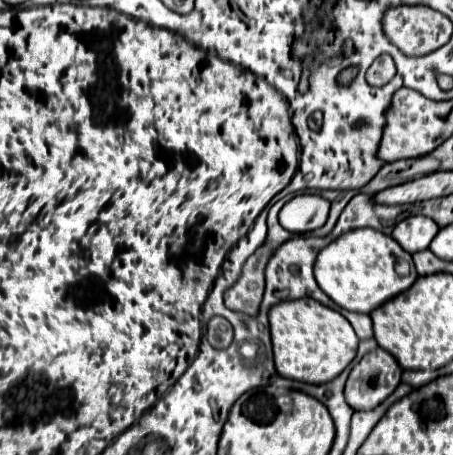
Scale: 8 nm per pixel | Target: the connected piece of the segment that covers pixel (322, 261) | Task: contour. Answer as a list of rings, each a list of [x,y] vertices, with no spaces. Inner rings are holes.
[[[364,227],[342,233],[336,241],[324,247],[318,253],[314,263],[314,277],[320,289],[340,307],[356,313],[370,313],[382,303],[390,301],[398,293],[410,289],[416,281],[418,273],[410,261],[410,271],[406,275],[396,273],[396,257],[394,255],[408,255],[390,235],[384,235],[376,229]]]

